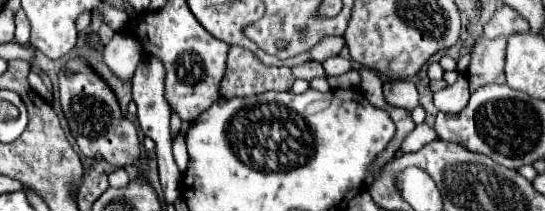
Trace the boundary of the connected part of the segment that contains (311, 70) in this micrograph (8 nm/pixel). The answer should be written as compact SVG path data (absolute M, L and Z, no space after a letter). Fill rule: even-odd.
M307 61L307 63L303 63L303 65L293 67L293 75L299 77L299 79L311 81L313 77L325 77L325 71L323 71L323 65L321 65L321 63L317 63L317 61Z

